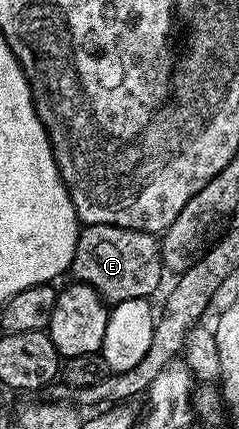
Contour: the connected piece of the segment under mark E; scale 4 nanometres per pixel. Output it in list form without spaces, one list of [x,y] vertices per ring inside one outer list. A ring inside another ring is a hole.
[[[112,224],[83,225],[78,231],[72,274],[88,284],[107,303],[121,304],[124,300],[149,299],[162,282],[162,248],[159,239],[143,230],[129,230]]]

